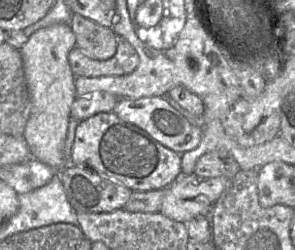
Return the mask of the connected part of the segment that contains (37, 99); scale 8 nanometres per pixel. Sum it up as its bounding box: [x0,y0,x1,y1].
[20,23,76,172]

